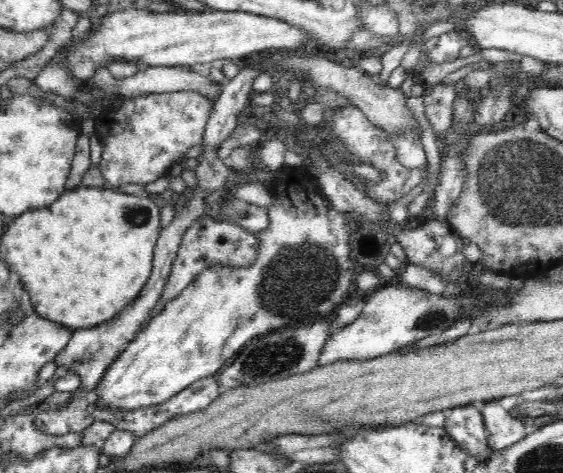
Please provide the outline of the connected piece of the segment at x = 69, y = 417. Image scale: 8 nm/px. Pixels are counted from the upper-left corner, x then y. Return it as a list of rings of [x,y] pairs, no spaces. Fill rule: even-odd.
[[[81,390],[75,391],[75,396],[64,409],[58,411],[55,407],[41,411],[35,417],[35,427],[43,434],[60,437],[69,433],[81,433],[89,429],[96,420],[88,411],[88,400]]]

